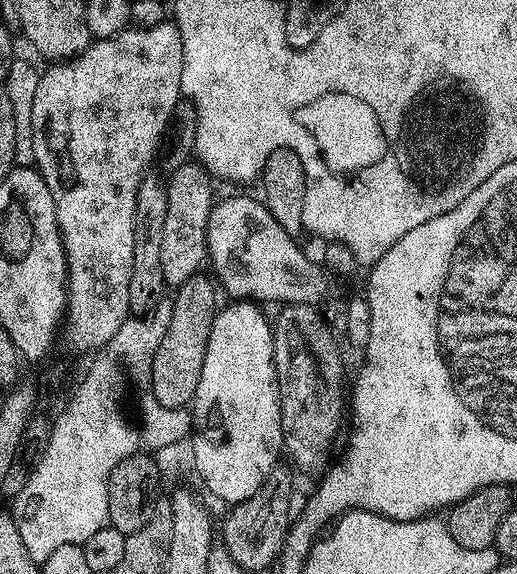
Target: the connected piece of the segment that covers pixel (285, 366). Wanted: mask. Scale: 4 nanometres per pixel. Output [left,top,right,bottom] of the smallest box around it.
[272,303,346,473]

